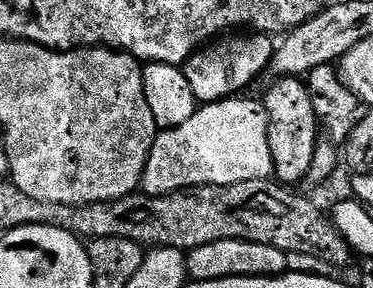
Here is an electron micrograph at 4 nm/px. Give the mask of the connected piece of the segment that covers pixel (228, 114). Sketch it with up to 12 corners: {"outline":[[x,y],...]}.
{"outline":[[265,102],[199,106],[159,130],[141,190],[274,174]]}

